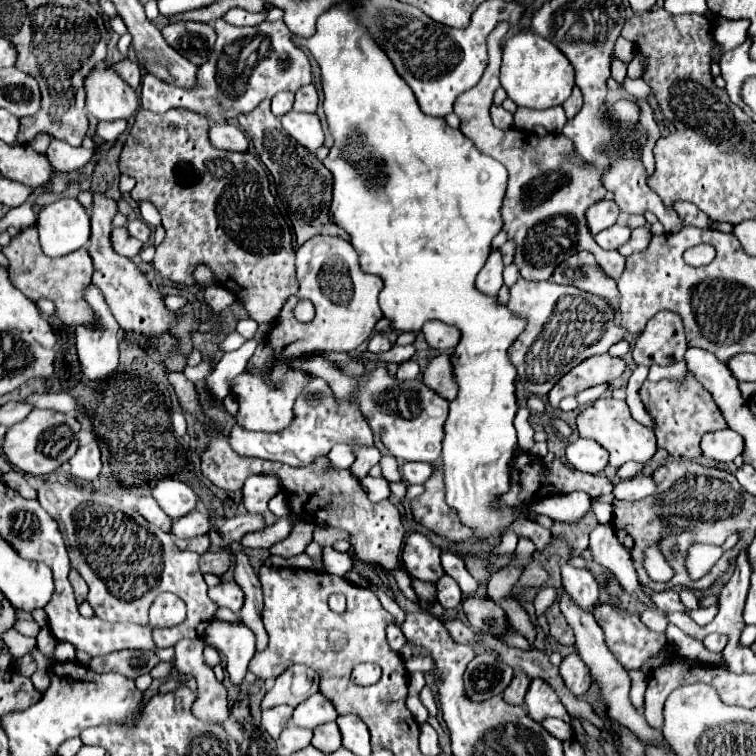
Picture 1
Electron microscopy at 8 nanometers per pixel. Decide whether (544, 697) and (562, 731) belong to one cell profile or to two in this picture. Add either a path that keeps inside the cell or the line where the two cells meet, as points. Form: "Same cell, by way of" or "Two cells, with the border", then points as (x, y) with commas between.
Two cells, with the border (542, 723), (546, 718), (556, 717), (561, 718), (562, 720), (565, 720), (567, 723), (572, 724)

